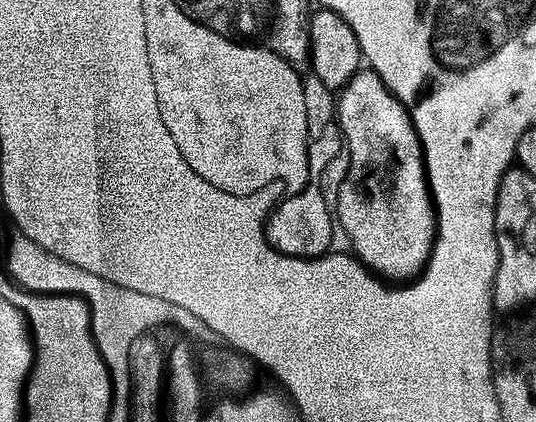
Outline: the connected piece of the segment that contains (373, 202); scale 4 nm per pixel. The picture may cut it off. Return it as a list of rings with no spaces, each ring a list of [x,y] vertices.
[[[360,69],[339,92],[336,100],[335,118],[344,127],[343,146],[349,147],[352,151],[351,175],[348,175],[348,182],[344,183],[344,195],[340,195],[340,215],[344,215],[344,226],[348,227],[349,238],[355,241],[354,250],[356,256],[359,262],[365,265],[380,263],[381,269],[388,271],[389,276],[387,275],[387,278],[389,280],[411,281],[415,279],[416,276],[423,271],[425,265],[428,264],[428,258],[432,252],[432,242],[436,239],[436,213],[432,206],[432,197],[424,173],[424,152],[420,150],[420,139],[416,135],[412,118],[408,115],[408,111],[404,105],[398,101],[396,94],[384,84],[382,77],[378,77],[378,73],[371,69]]]

